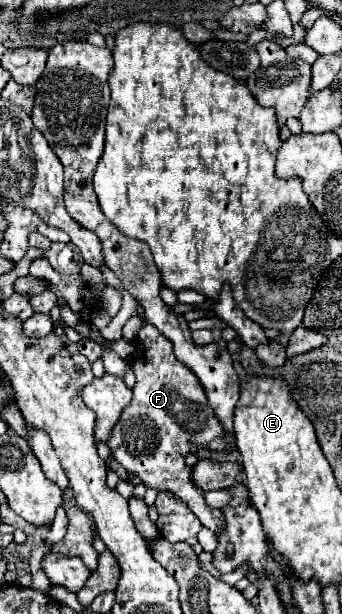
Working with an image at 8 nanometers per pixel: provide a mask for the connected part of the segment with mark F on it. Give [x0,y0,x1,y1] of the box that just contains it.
[108,324,226,536]

